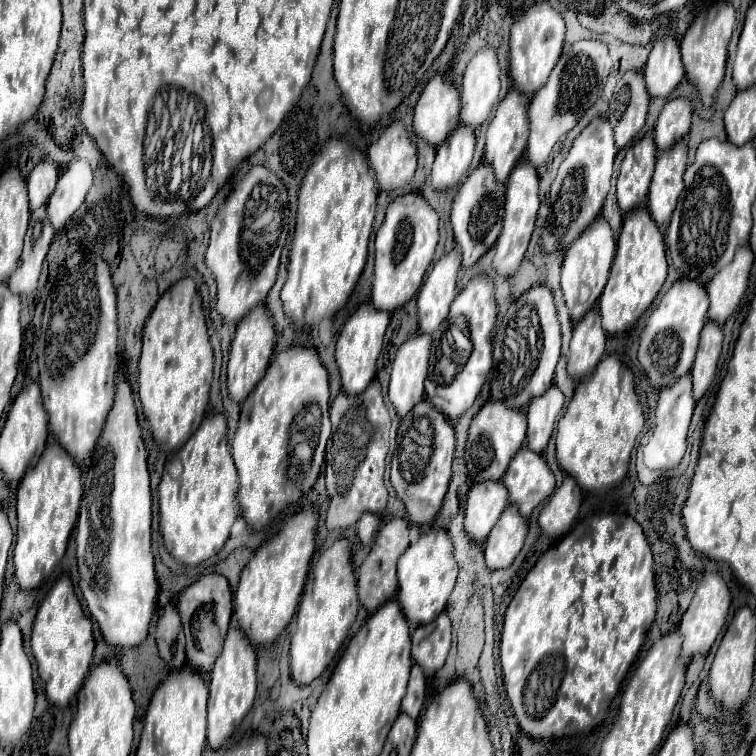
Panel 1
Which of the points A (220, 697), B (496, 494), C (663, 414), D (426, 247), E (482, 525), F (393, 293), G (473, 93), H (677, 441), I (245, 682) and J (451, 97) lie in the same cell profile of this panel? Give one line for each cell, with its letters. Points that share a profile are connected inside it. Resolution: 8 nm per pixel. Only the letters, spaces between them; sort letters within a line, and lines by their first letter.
A I
B E
C H
D F
G
J

